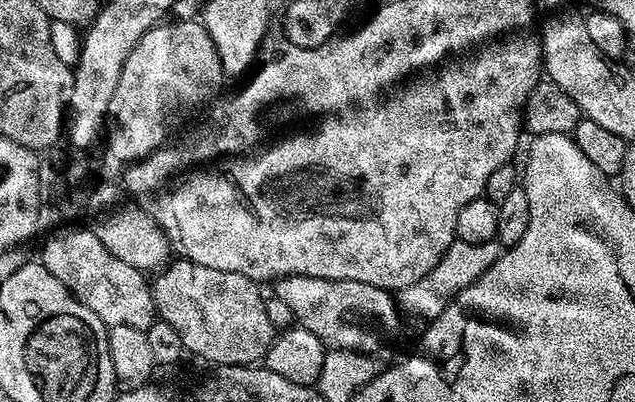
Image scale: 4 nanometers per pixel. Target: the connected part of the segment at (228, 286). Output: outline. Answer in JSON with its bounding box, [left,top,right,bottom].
[150,260,277,368]

